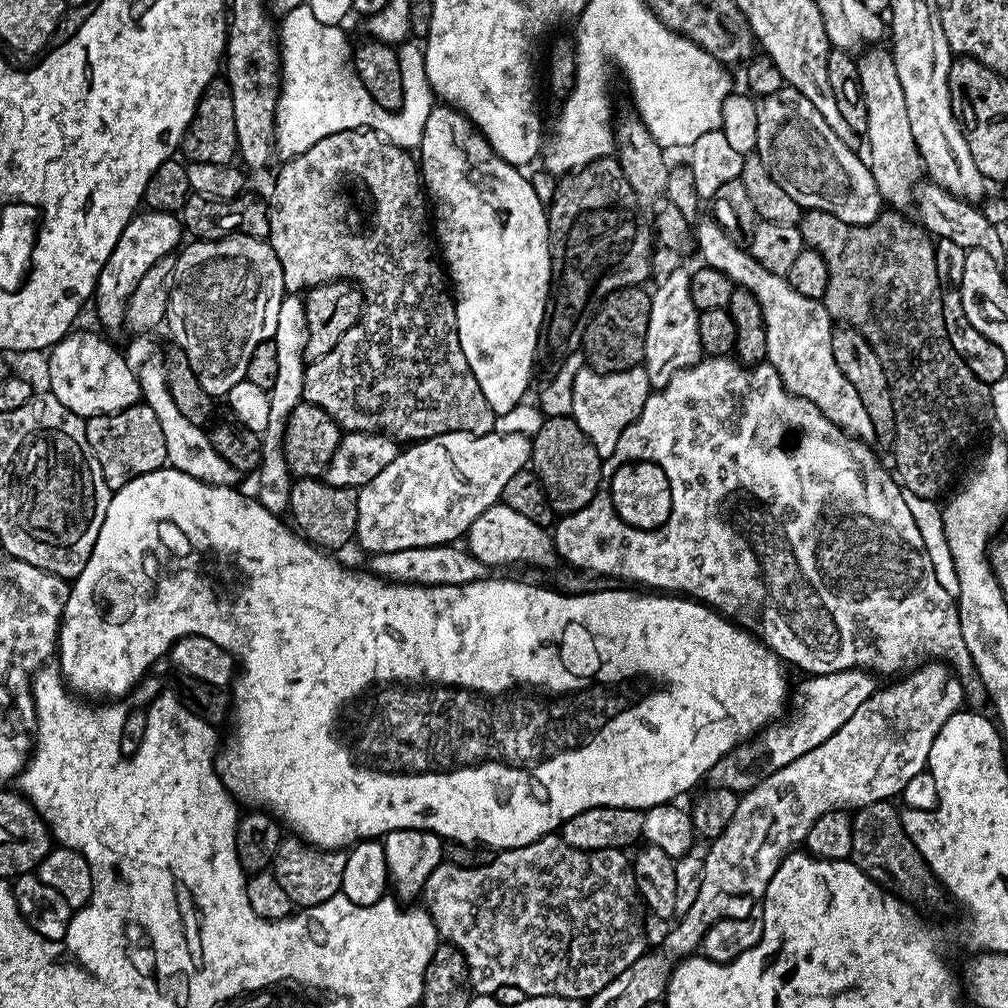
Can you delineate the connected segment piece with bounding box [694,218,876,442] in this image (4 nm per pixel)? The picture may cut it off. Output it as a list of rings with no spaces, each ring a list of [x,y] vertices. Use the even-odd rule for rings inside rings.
[[[701,219],[694,228],[698,256],[704,259],[701,261],[707,267],[722,270],[722,274],[732,279],[733,285],[750,289],[754,298],[758,298],[766,318],[766,360],[778,370],[784,387],[795,396],[814,402],[841,432],[857,440],[875,441],[874,426],[870,426],[870,417],[866,414],[866,406],[862,406],[862,398],[858,398],[858,390],[850,386],[850,378],[846,378],[846,374],[838,370],[838,362],[834,362],[831,350],[834,321],[823,303],[798,294],[787,278],[766,270],[743,243],[731,240],[715,219],[707,219]]]

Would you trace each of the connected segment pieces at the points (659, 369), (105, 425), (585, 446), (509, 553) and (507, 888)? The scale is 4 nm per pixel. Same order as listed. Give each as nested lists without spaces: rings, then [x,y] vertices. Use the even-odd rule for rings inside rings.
[[[676,268],[651,293],[650,326],[646,326],[646,350],[642,367],[648,375],[648,383],[659,390],[682,370],[694,366],[702,358],[698,338],[698,318],[700,313],[694,306],[692,297],[692,272]]]
[[[143,402],[131,404],[121,412],[87,417],[86,438],[90,442],[90,450],[94,450],[102,466],[102,478],[106,478],[106,486],[113,490],[168,464],[162,422],[158,422],[154,410],[150,410],[150,406]]]
[[[571,415],[547,417],[545,424],[531,437],[531,471],[542,482],[552,511],[556,514],[571,514],[582,510],[596,496],[602,479],[602,457],[598,450],[582,434],[578,422]]]
[[[498,503],[490,510],[482,510],[466,533],[467,551],[476,561],[485,566],[491,564],[548,564],[554,560],[554,540],[549,529],[538,522],[530,522],[518,510]]]
[[[553,834],[543,836],[541,840],[534,841],[530,846],[521,848],[505,848],[497,851],[492,861],[481,862],[471,868],[463,868],[457,864],[442,862],[426,878],[426,886],[422,893],[423,907],[428,909],[430,918],[434,922],[436,931],[441,941],[447,942],[456,947],[464,955],[468,964],[468,982],[471,991],[477,996],[491,996],[500,986],[518,986],[525,996],[561,996],[567,1000],[578,1000],[586,1002],[602,986],[614,982],[622,970],[626,970],[638,958],[644,955],[646,945],[644,936],[640,933],[640,928],[636,925],[636,920],[632,917],[632,908],[620,896],[633,895],[633,872],[630,867],[630,860],[619,848],[595,848],[592,852],[578,850],[564,841],[563,835]]]

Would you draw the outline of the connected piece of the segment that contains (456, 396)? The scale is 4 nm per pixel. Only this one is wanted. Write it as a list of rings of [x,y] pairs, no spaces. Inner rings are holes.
[[[355,128],[338,134],[330,134],[322,138],[322,142],[314,142],[310,150],[285,159],[276,181],[272,184],[272,197],[267,197],[268,205],[268,245],[278,254],[278,262],[282,262],[282,278],[285,289],[292,294],[300,294],[317,284],[330,283],[334,280],[351,281],[357,285],[364,295],[364,308],[356,324],[346,330],[341,340],[325,357],[311,361],[304,369],[304,400],[318,406],[334,418],[341,429],[349,432],[383,432],[400,442],[429,440],[431,436],[441,436],[447,432],[469,432],[475,436],[484,436],[497,427],[498,417],[490,402],[482,394],[482,386],[478,386],[478,378],[474,378],[474,370],[470,370],[470,362],[466,362],[466,354],[462,354],[462,342],[458,342],[458,322],[456,321],[456,301],[450,291],[450,280],[446,275],[445,265],[438,255],[433,233],[430,231],[430,204],[426,199],[426,189],[422,183],[420,169],[411,151],[399,148],[385,140],[379,132]]]

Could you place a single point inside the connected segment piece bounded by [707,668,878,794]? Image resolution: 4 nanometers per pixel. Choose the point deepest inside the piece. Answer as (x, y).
(825, 703)

